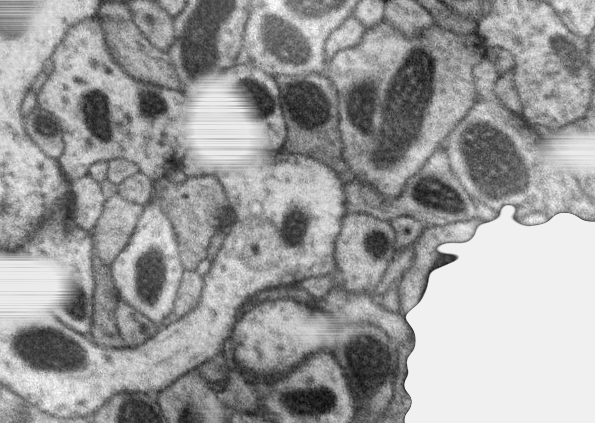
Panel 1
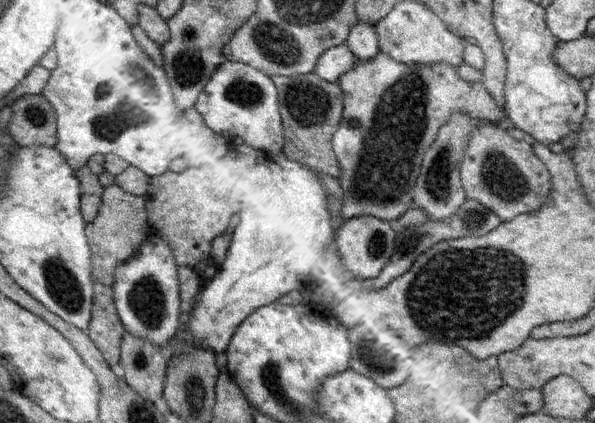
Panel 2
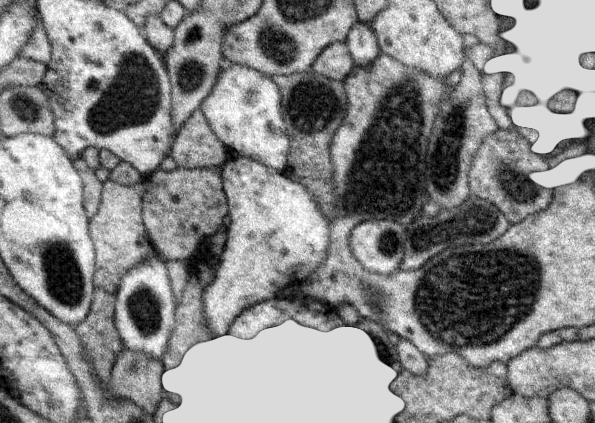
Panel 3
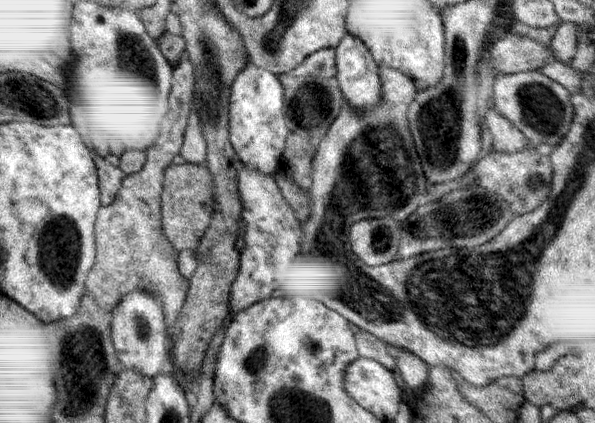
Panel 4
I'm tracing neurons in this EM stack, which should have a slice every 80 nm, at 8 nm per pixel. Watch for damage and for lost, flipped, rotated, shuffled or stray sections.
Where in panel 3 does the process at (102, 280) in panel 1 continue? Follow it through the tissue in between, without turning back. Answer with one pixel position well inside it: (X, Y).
(103, 345)

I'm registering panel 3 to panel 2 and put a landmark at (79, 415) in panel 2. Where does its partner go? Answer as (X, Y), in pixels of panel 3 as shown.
(67, 417)

